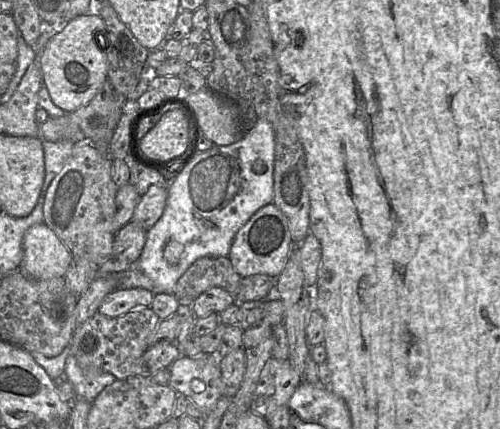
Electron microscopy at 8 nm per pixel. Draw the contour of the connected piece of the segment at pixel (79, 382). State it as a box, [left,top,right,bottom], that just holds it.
[65,353,117,402]

